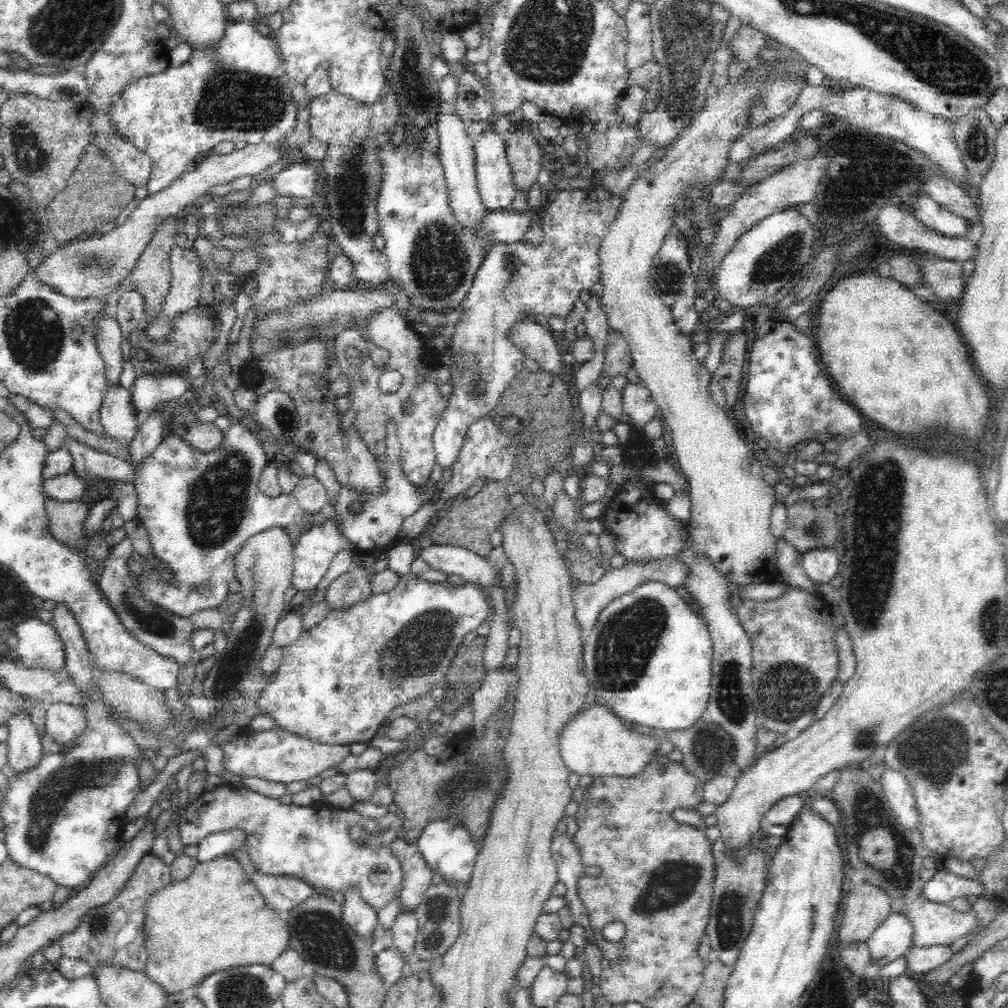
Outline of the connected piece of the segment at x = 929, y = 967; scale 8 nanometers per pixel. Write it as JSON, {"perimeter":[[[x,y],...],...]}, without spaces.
{"perimeter":[[[910,946],[906,952],[906,962],[910,968],[910,976],[924,976],[936,968],[940,968],[942,964],[946,964],[954,952],[950,946],[936,946],[936,948],[918,948],[918,946]]]}

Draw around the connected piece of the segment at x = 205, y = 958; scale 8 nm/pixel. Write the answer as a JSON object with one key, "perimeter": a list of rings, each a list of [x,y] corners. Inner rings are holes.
{"perimeter":[[[220,856],[216,860],[202,862],[186,880],[172,882],[170,886],[158,890],[146,904],[144,936],[148,952],[146,976],[154,984],[160,984],[166,994],[190,994],[190,990],[204,978],[230,968],[248,968],[256,964],[272,968],[272,964],[290,948],[290,928],[286,916],[274,912],[266,904],[258,886],[248,878],[246,870],[234,856]]]}

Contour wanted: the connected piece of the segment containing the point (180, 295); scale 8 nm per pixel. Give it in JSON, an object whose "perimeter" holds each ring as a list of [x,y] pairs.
{"perimeter":[[[178,244],[170,250],[170,270],[172,270],[172,288],[168,298],[162,304],[162,310],[156,320],[144,330],[146,336],[154,342],[166,342],[170,336],[170,324],[176,316],[192,310],[200,302],[202,294],[202,264],[194,248],[180,248]]]}

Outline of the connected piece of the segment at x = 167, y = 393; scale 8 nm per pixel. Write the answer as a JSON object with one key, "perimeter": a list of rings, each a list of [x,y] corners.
{"perimeter":[[[138,374],[136,384],[130,390],[132,406],[136,408],[134,414],[144,418],[152,410],[156,410],[160,404],[166,404],[170,400],[178,400],[188,390],[194,390],[192,378],[188,378],[188,374],[178,374],[178,376]]]}

